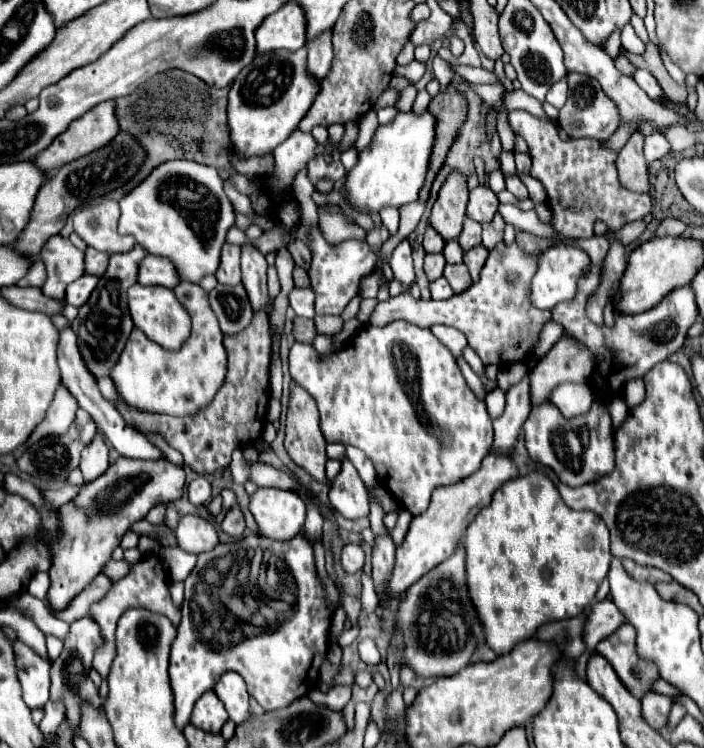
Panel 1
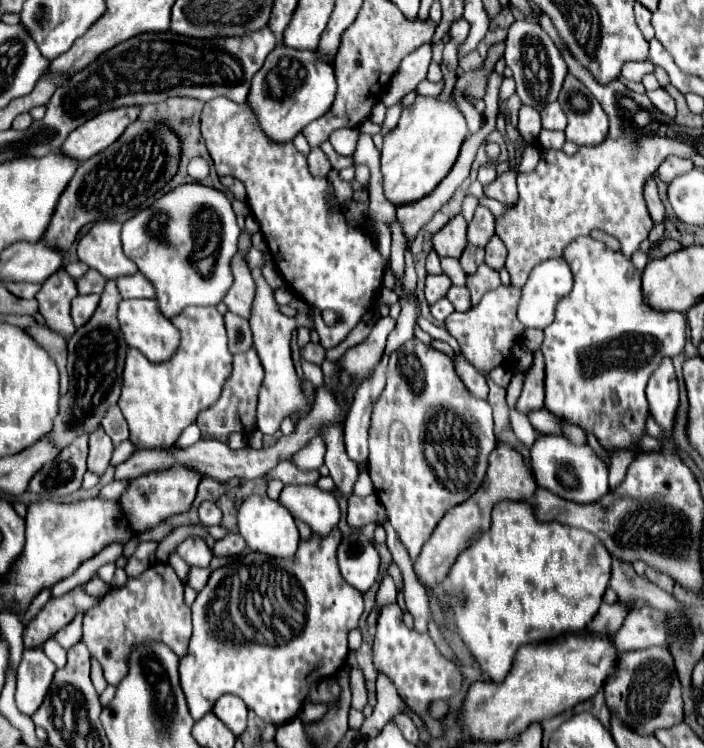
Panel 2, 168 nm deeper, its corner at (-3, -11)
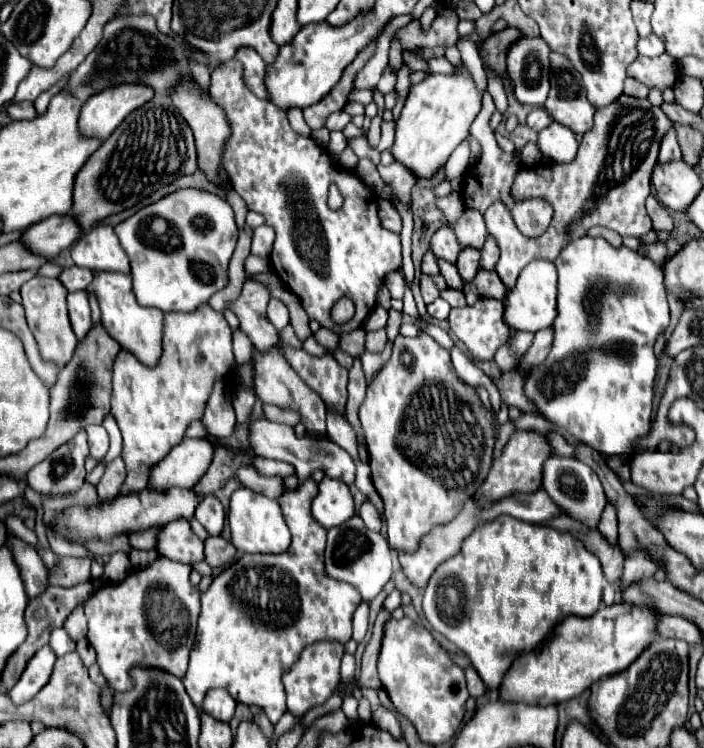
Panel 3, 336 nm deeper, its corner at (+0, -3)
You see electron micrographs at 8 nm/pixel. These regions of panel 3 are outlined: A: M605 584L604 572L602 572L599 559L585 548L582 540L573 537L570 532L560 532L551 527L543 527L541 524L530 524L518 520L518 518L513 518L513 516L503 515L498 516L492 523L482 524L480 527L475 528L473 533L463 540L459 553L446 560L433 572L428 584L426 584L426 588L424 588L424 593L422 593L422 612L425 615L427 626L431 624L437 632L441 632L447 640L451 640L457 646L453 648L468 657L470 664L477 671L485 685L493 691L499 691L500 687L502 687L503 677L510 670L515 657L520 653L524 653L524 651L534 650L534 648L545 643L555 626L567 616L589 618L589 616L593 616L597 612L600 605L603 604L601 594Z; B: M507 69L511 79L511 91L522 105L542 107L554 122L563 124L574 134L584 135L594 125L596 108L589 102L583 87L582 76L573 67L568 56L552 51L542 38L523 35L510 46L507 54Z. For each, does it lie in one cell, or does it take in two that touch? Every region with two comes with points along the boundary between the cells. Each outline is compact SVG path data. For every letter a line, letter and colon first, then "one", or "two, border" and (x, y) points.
A: one
B: two, border (551, 50), (548, 54), (549, 90), (543, 107)

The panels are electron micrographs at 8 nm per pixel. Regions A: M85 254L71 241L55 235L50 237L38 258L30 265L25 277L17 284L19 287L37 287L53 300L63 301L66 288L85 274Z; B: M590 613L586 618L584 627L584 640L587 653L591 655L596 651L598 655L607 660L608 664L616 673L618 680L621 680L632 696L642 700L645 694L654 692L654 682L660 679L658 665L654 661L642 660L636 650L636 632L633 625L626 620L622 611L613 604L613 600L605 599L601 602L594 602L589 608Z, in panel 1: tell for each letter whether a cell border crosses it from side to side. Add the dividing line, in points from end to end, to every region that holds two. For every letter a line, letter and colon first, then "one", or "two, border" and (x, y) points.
A: two, border (39, 256), (44, 264), (46, 274), (40, 288)
B: two, border (627, 622), (601, 640), (595, 646), (596, 650)

